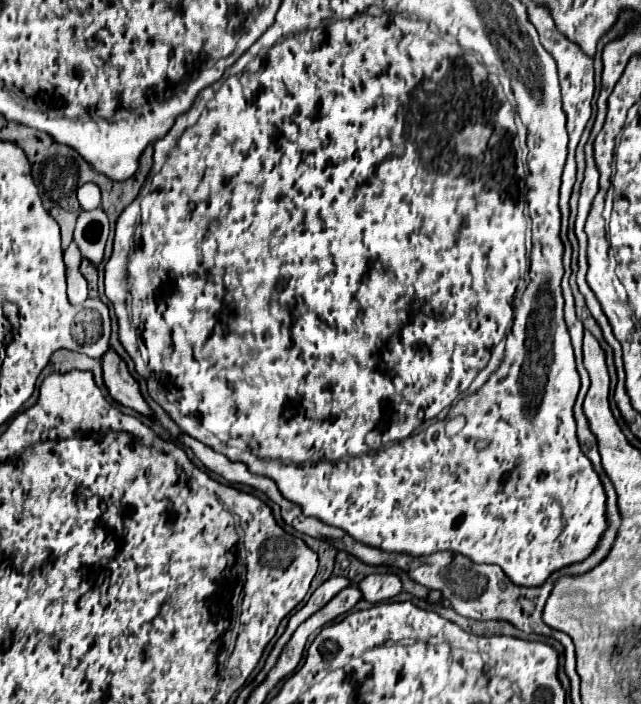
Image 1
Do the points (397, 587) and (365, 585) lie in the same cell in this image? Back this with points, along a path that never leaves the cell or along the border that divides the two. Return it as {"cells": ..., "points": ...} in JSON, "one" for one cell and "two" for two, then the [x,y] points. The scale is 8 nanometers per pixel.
{"cells":"one","points":[[375,597]]}

